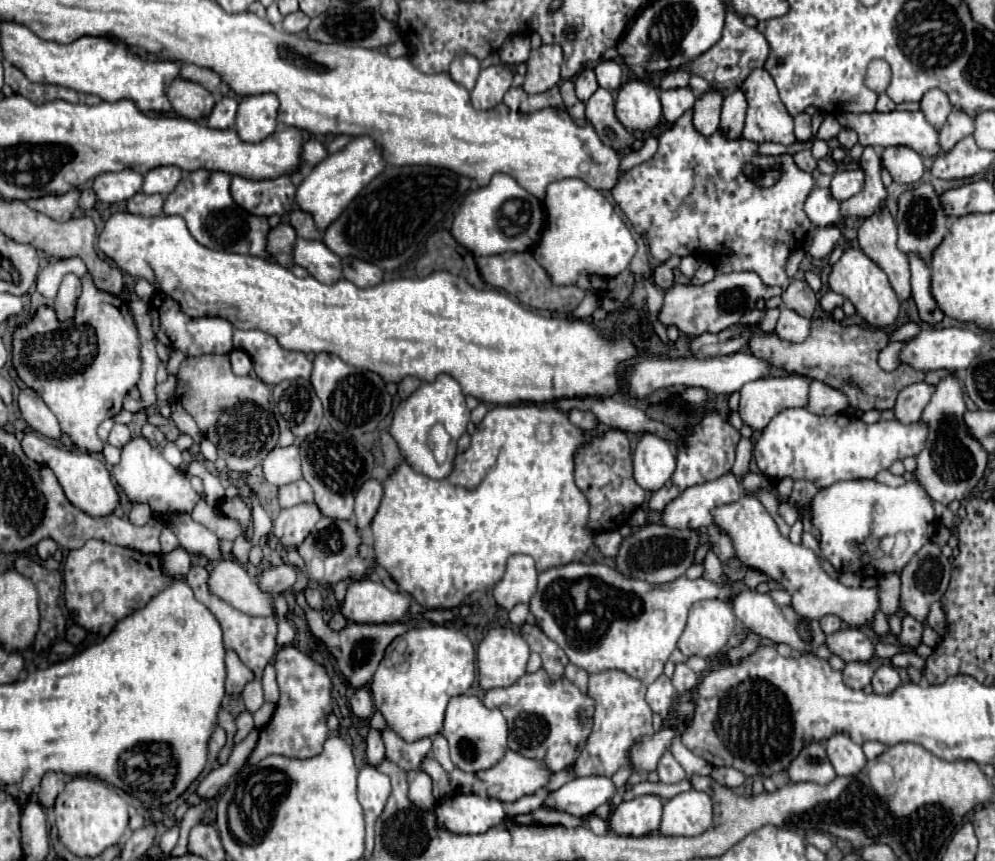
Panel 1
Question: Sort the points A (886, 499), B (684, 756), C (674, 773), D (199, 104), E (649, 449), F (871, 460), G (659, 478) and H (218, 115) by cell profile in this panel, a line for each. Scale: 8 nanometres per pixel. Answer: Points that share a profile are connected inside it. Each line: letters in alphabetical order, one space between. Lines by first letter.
A
B
C
D
E G
F
H

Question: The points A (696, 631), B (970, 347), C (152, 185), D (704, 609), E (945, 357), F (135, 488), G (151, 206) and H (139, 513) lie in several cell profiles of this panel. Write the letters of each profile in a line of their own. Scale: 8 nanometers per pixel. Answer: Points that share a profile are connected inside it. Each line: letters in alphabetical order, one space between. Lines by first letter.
A D
B E
C
F
G
H

